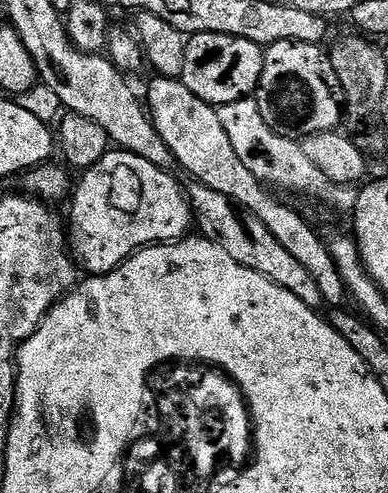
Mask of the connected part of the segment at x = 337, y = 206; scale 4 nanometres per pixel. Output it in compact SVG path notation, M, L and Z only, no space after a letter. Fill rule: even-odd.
M256 99L227 102L217 108L217 113L219 122L223 122L223 130L227 130L227 138L231 138L231 147L235 149L235 154L239 154L243 166L247 166L247 170L251 170L251 174L255 174L255 178L259 178L262 184L274 189L286 188L289 192L306 192L337 212L352 213L353 207L357 205L358 189L351 184L331 182L331 178L327 178L323 170L318 170L311 163L311 158L307 158L307 154L303 154L300 142L294 137L271 130L271 126L263 122L263 114L259 114Z

